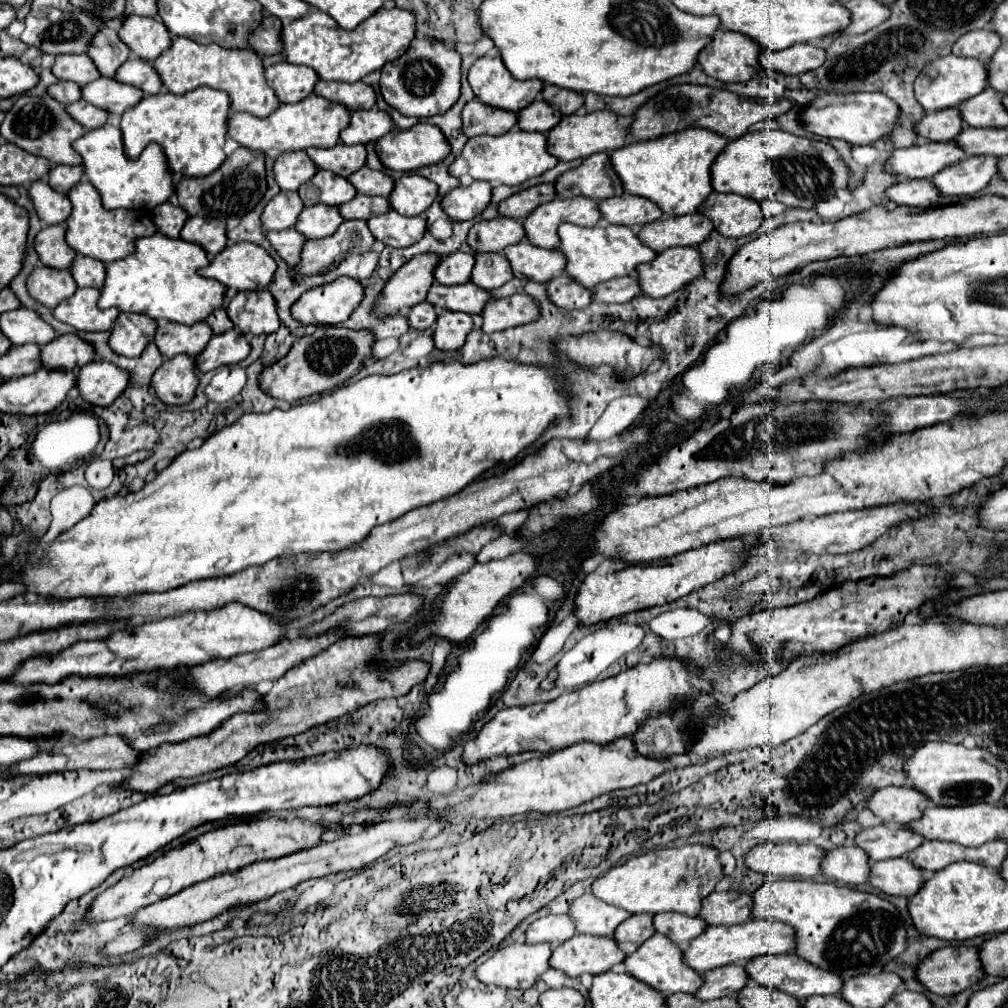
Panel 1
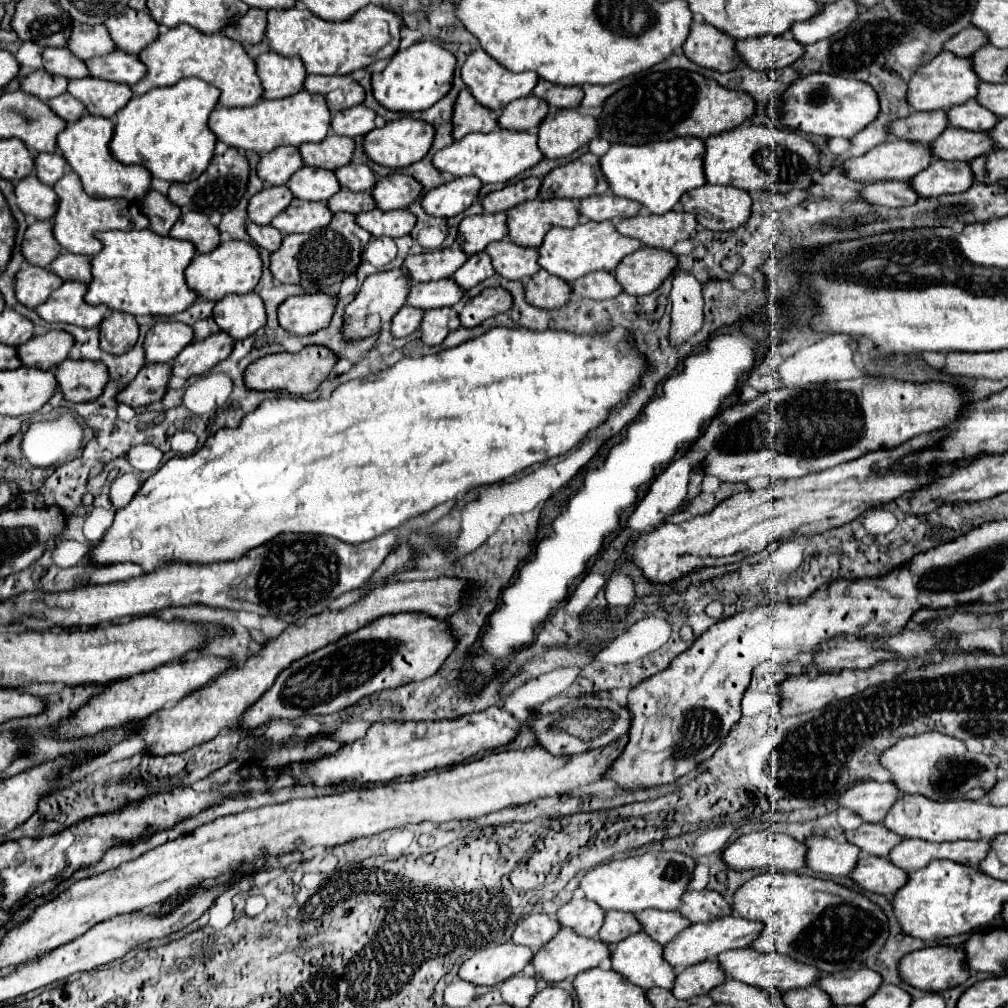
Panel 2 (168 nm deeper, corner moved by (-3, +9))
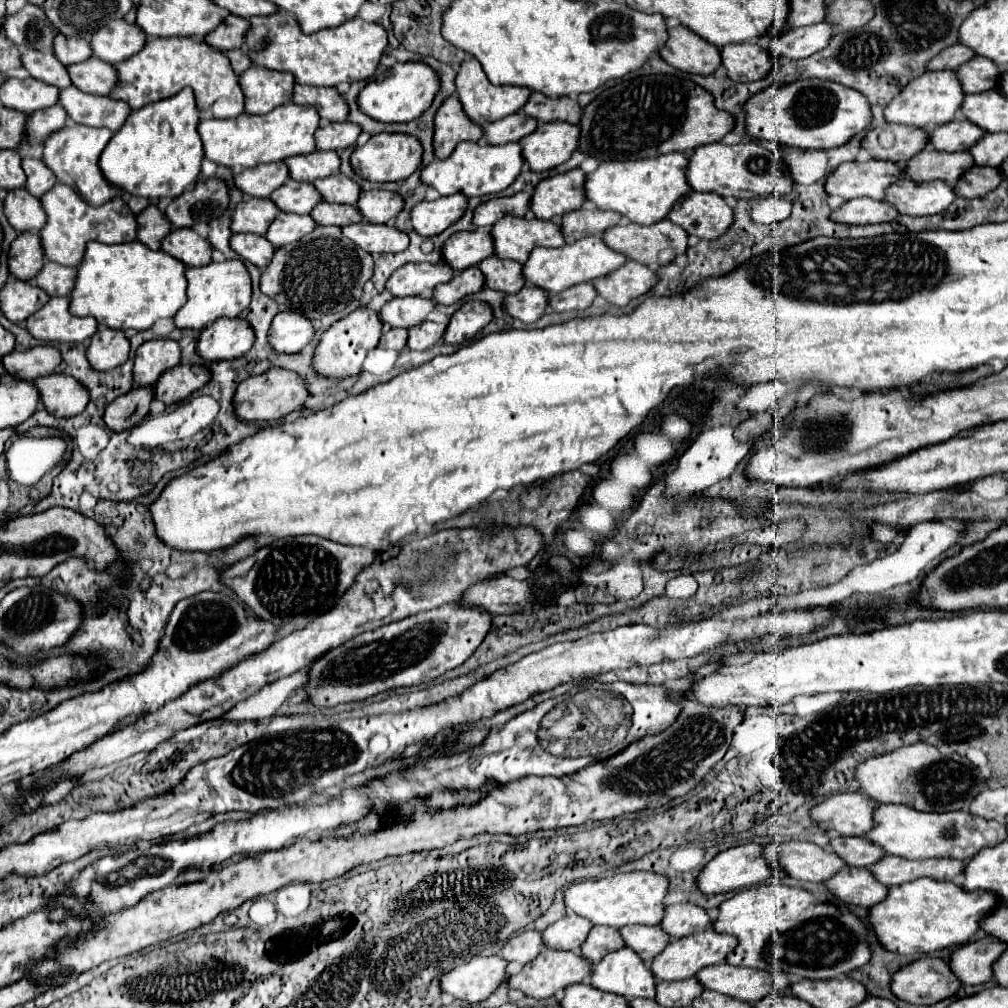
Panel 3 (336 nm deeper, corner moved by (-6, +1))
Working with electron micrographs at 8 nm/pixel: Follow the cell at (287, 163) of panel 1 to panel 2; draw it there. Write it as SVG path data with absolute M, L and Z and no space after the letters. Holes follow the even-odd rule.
M279 146L275 148L275 152L261 156L257 164L257 176L271 186L279 186L285 184L289 176L299 168L303 168L299 150L295 146Z

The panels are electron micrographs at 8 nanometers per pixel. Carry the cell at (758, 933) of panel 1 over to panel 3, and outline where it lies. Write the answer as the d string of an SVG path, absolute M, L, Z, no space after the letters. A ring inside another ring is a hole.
M708 928L706 932L698 932L698 934L690 934L678 940L672 940L662 954L658 954L650 966L650 970L654 972L654 976L658 980L684 980L684 978L692 978L698 974L698 970L706 968L706 966L714 966L718 962L724 962L726 956L738 946L738 938L730 936L730 934L720 934L714 932L712 928Z

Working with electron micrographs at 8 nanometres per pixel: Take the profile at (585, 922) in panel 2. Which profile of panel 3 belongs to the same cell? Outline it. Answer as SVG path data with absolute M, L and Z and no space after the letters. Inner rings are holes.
M566 914L558 922L550 924L544 932L544 944L546 948L556 948L556 950L572 950L580 952L588 932L592 930L590 920L578 916L578 914Z

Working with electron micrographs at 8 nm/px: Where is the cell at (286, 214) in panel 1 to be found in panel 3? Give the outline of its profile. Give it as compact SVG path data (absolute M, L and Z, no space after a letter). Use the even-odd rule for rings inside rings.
M246 198L232 214L232 232L266 234L266 228L278 216L280 208L270 198Z

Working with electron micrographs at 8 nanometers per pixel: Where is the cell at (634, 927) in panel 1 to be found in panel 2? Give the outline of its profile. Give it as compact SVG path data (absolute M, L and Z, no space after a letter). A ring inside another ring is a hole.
M607 912L605 922L599 930L599 940L607 946L613 946L621 940L625 940L631 934L637 934L641 930L641 924L637 922L635 914L629 912Z

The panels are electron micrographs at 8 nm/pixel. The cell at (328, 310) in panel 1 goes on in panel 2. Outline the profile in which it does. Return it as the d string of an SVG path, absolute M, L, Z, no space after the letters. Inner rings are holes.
M315 292L291 296L277 308L279 326L295 336L309 336L325 328L331 322L335 310L335 298Z

